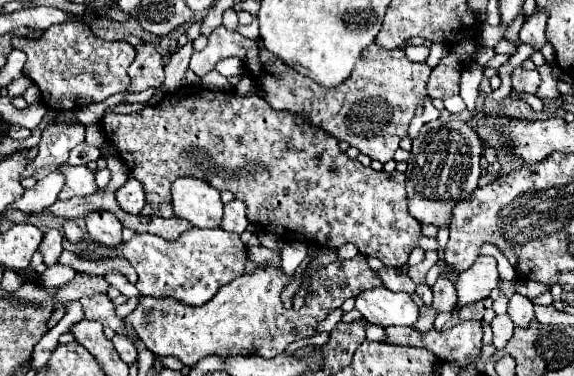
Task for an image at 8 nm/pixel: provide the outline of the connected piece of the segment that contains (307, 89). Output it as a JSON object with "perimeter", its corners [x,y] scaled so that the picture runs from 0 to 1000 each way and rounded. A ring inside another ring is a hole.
{"perimeter":[[[390,66],[369,82],[362,120],[334,146],[334,189],[348,205],[366,194],[383,157],[415,152],[429,173],[436,210],[446,210],[453,242],[463,247],[463,269],[474,290],[495,290],[502,301],[523,306],[533,327],[561,338],[568,354],[589,375],[610,380],[627,407],[662,434],[683,428],[693,380],[711,359],[711,332],[721,311],[725,285],[737,282],[746,253],[742,226],[749,205],[749,178],[742,168],[718,168],[707,157],[700,130],[666,130],[655,114],[641,120],[624,152],[613,199],[582,237],[568,237],[537,205],[526,205],[516,184],[491,173],[484,152],[463,141],[456,104],[449,114],[411,82],[397,82]]]}

